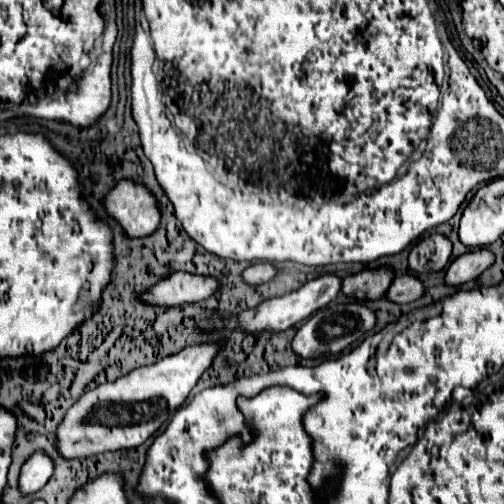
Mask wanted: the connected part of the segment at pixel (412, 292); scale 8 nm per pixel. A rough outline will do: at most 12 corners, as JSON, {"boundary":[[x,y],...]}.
{"boundary":[[402,274],[392,282],[386,298],[410,304],[422,298],[426,288],[414,274]]}

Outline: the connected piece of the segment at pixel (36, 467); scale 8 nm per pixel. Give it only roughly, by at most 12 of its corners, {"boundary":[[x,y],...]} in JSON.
{"boundary":[[36,450],[22,466],[20,490],[32,494],[54,474],[54,460]]}

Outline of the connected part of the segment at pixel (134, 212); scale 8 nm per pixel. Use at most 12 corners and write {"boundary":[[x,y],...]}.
{"boundary":[[122,178],[104,202],[128,238],[162,222],[156,194]]}

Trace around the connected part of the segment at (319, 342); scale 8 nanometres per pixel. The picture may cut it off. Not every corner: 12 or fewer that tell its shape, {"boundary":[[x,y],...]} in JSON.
{"boundary":[[346,296],[312,314],[292,340],[302,358],[340,354],[376,326]]}

